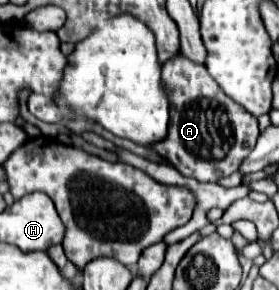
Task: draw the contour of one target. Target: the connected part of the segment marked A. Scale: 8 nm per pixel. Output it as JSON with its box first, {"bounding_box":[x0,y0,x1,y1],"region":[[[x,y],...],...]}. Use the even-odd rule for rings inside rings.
{"bounding_box":[147,53,259,183],"region":[[[183,53],[171,57],[163,65],[163,81],[171,85],[171,119],[169,131],[163,141],[147,145],[159,157],[163,157],[171,167],[175,167],[181,175],[193,177],[197,181],[217,183],[223,177],[239,171],[243,159],[251,153],[259,125],[257,119],[241,109],[241,105],[229,101],[225,93],[221,93],[219,85],[209,77],[207,69]]]}

